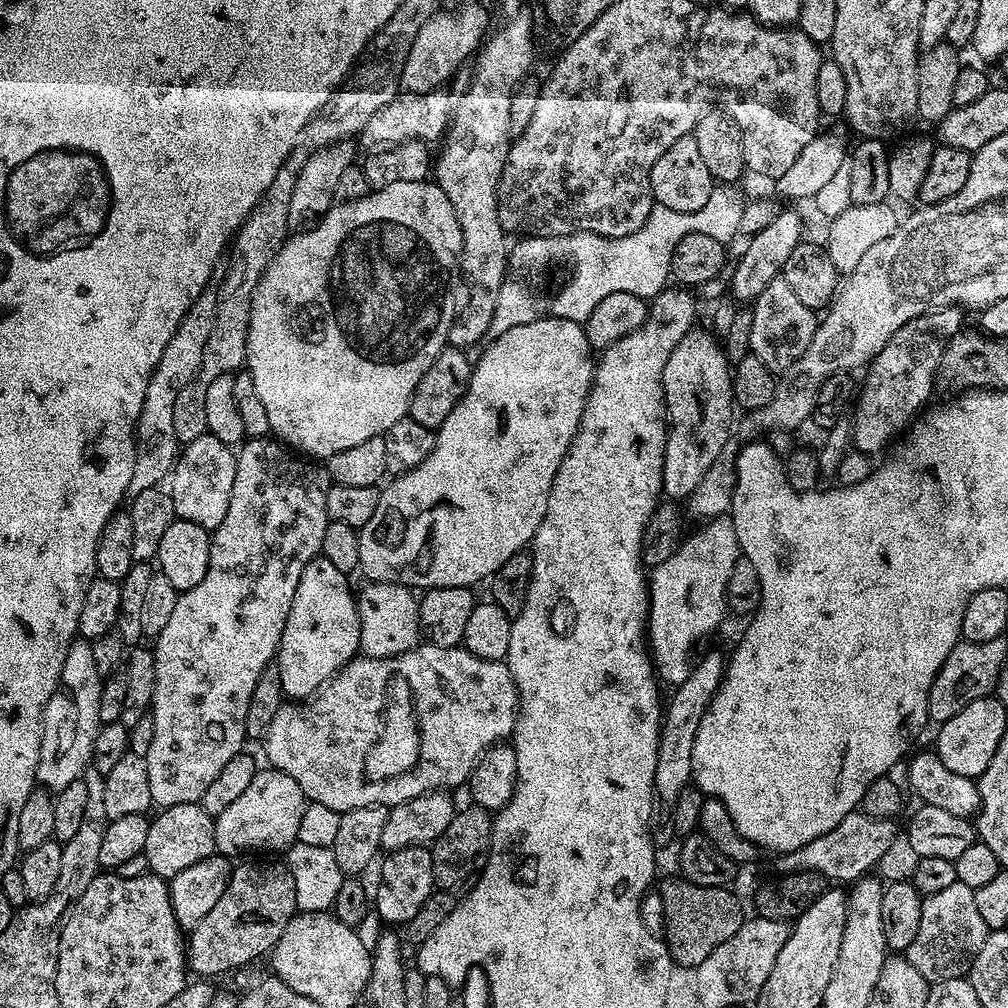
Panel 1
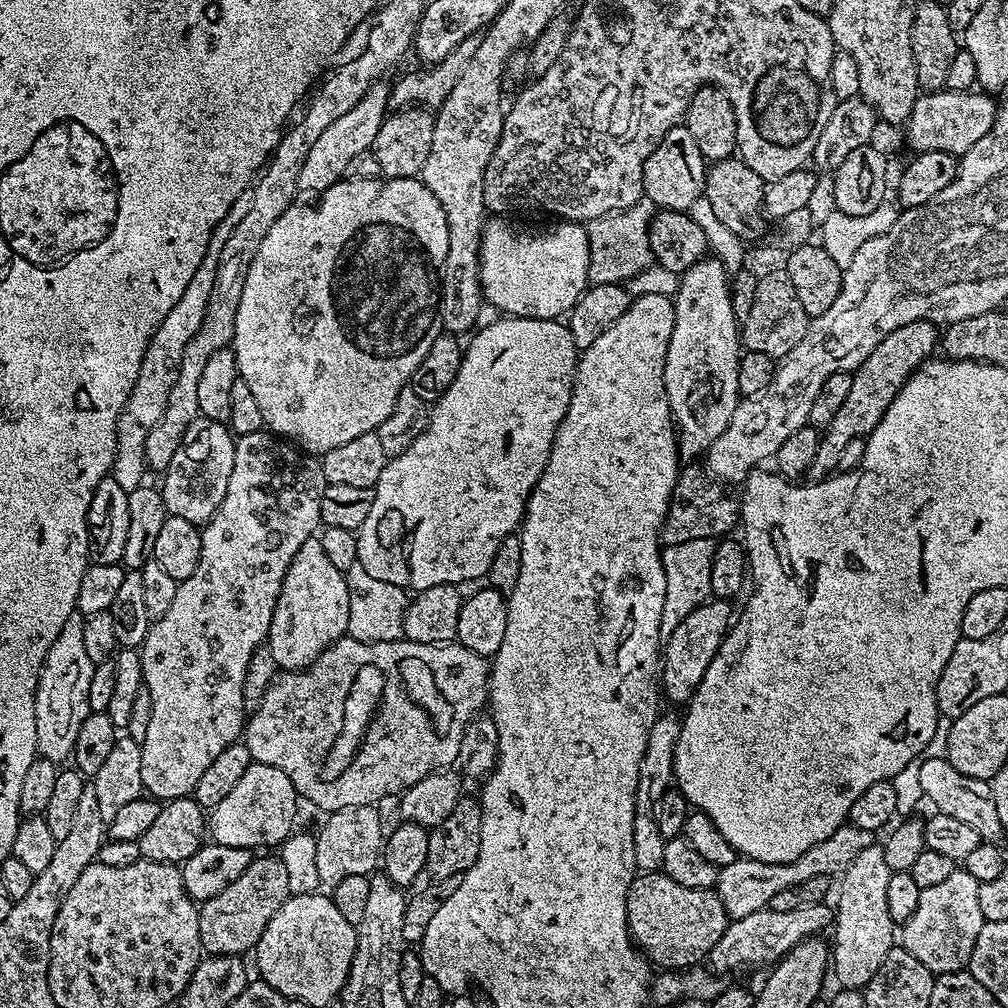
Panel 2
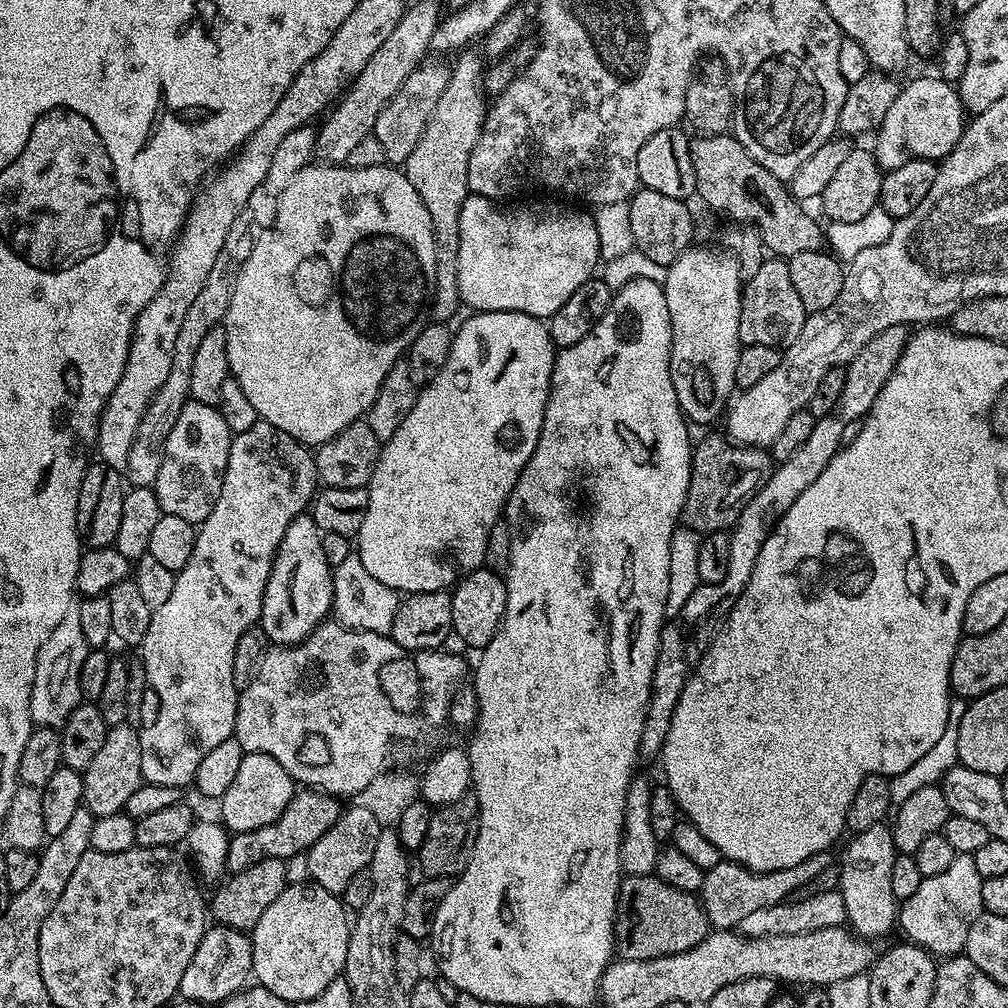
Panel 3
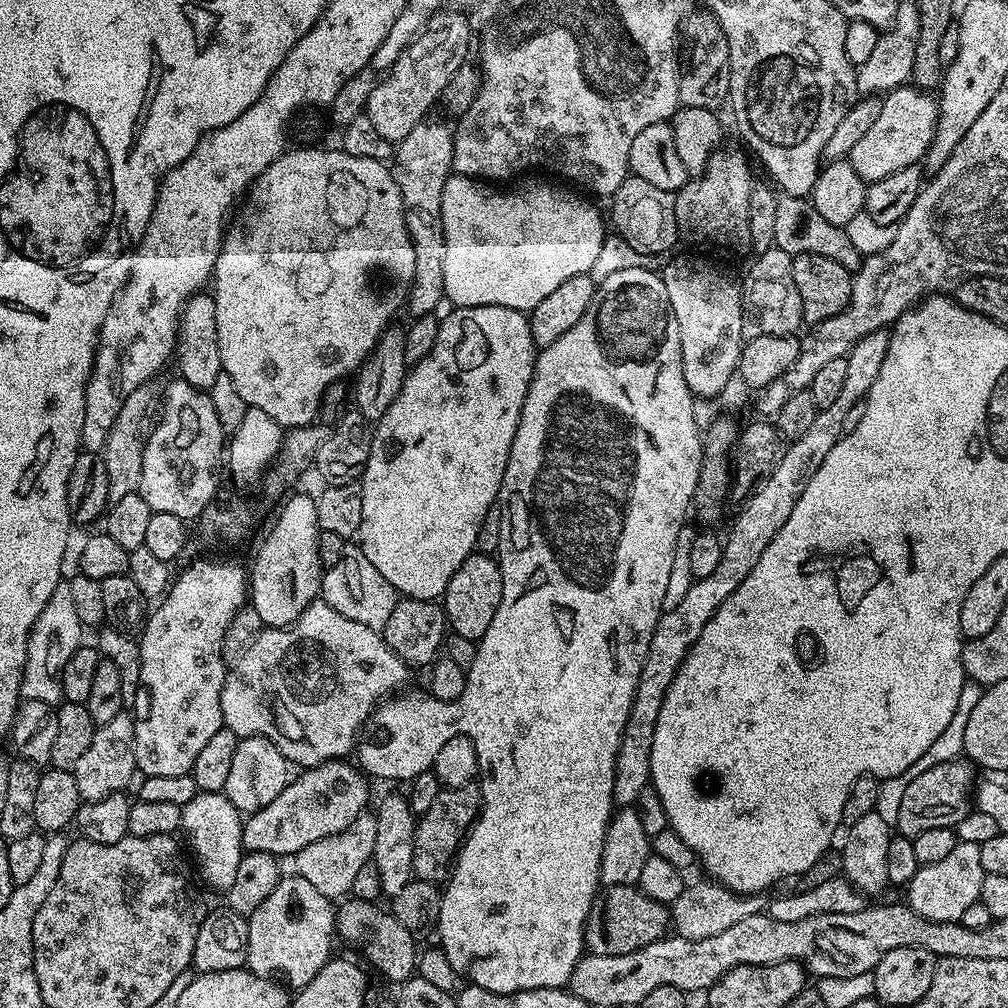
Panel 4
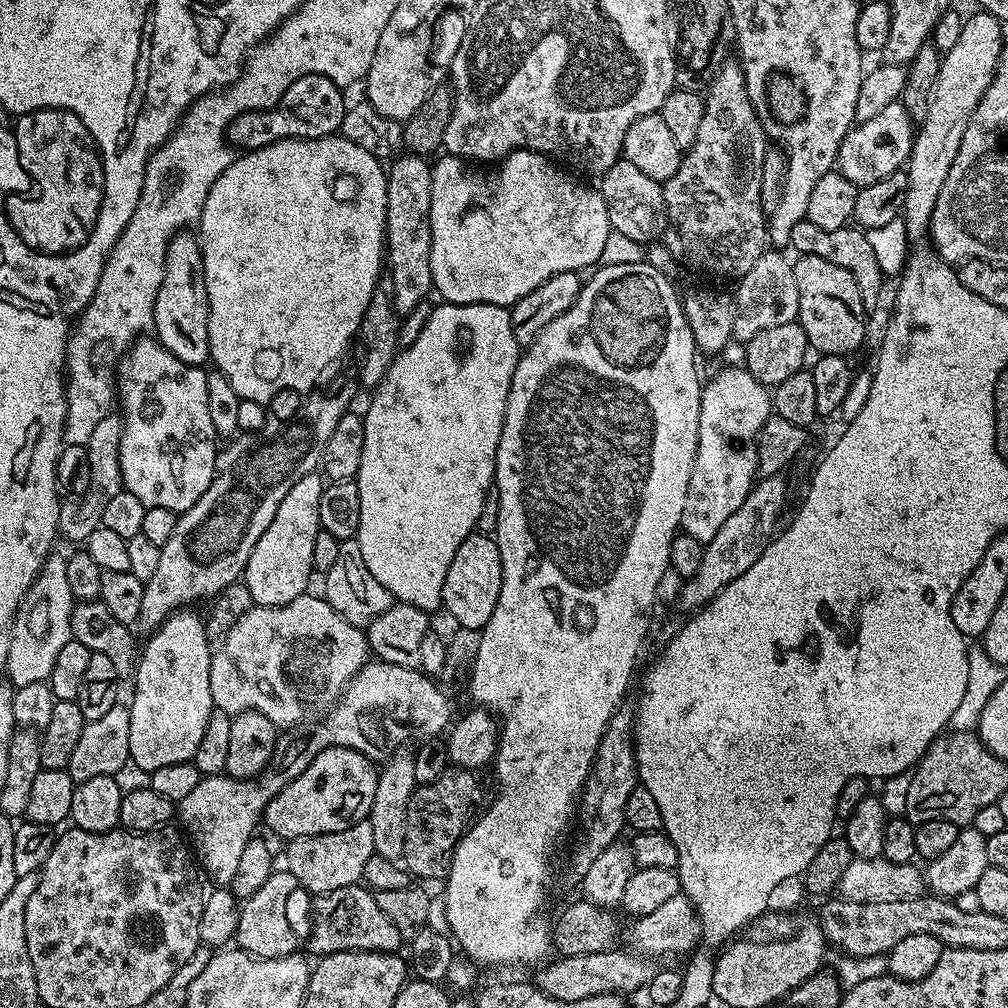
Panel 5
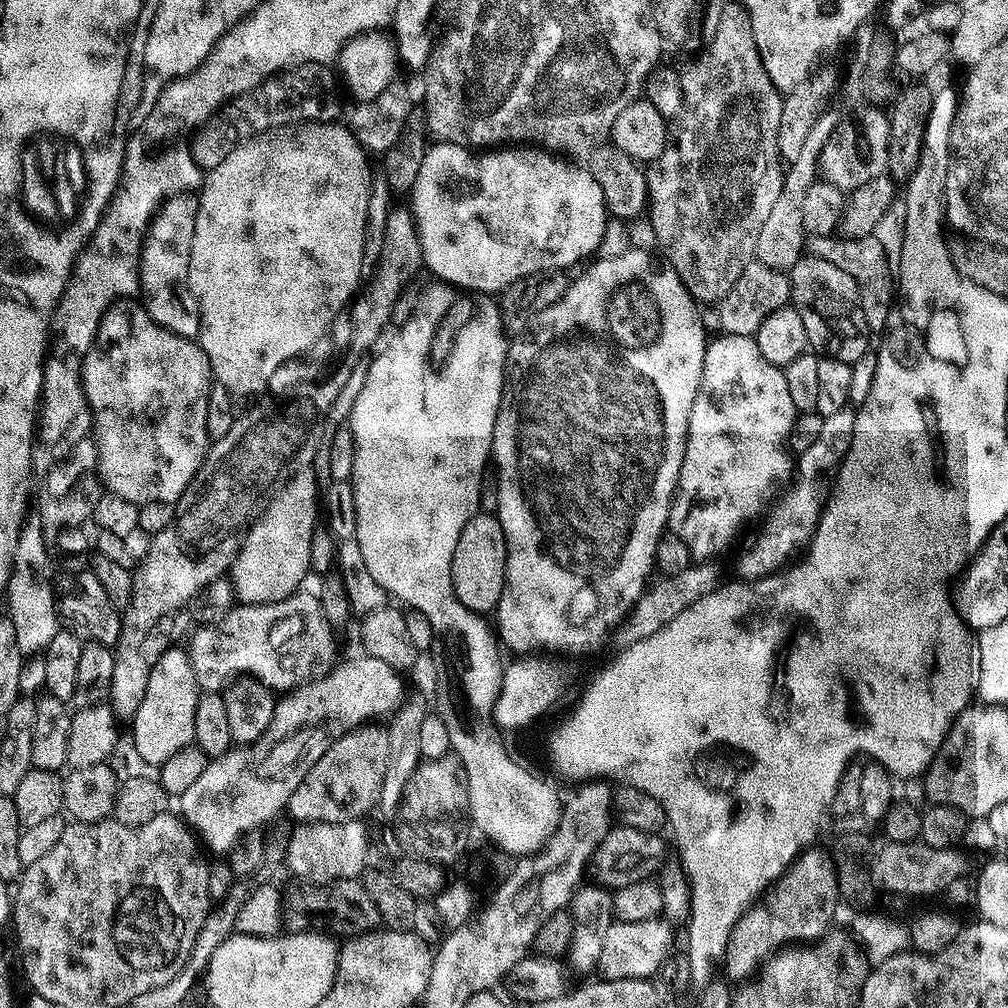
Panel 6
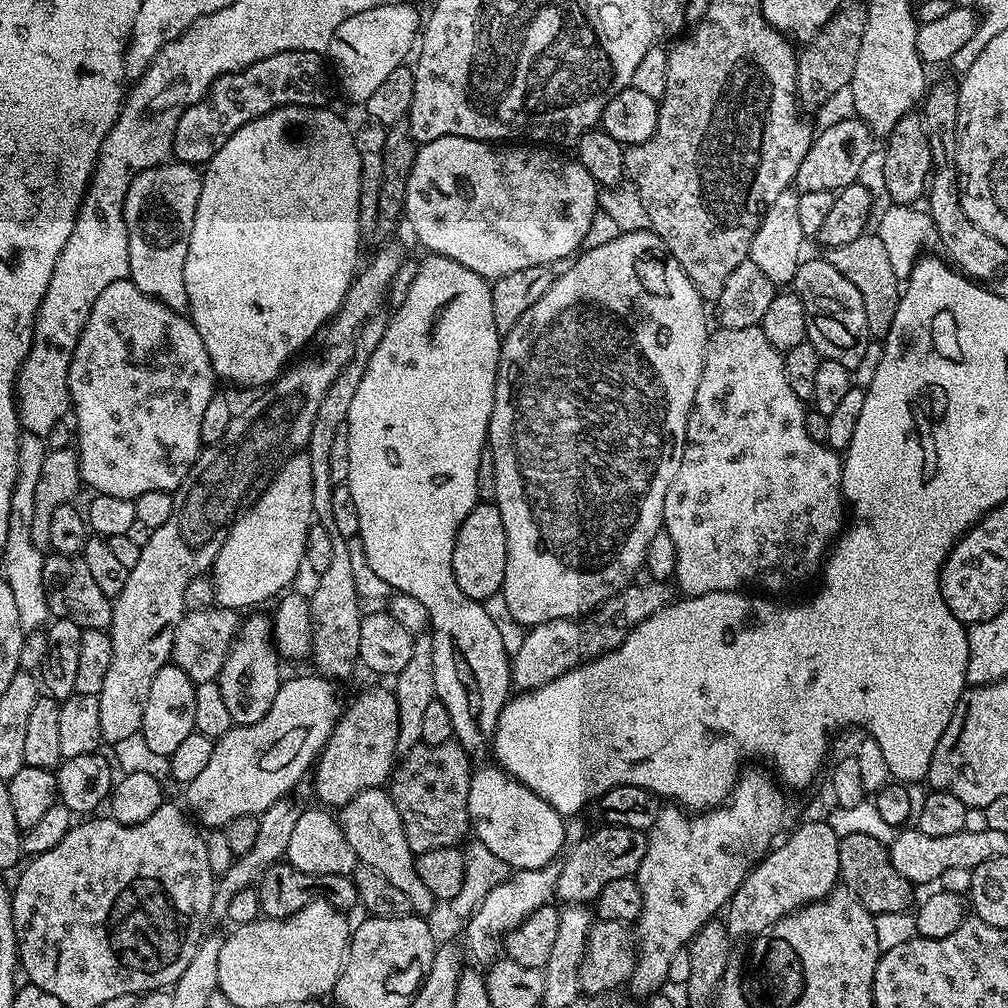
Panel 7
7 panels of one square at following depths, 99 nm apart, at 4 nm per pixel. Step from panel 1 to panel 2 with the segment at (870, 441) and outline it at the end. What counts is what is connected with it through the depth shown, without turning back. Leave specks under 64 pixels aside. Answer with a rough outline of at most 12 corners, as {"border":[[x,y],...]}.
{"border":[[931,320],[886,334],[852,372],[823,429],[809,481],[867,438],[902,386],[938,348]]}

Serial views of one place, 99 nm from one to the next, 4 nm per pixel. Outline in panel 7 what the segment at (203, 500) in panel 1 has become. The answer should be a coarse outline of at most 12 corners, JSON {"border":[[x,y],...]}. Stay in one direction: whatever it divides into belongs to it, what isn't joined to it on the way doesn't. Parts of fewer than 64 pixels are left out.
{"border":[[131,278],[68,367],[81,481],[175,493],[217,391],[187,315]]}

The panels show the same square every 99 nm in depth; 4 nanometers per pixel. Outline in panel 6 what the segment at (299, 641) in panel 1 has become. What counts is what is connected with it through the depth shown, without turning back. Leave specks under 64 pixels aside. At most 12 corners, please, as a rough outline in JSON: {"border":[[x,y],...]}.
{"border":[[311,467],[291,473],[230,569],[240,604],[278,604],[309,575]]}

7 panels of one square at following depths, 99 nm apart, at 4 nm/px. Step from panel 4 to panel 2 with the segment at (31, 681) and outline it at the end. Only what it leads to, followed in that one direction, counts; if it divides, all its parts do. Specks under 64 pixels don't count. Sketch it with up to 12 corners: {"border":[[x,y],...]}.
{"border":[[66,618],[40,671],[36,751],[71,757],[92,712],[85,619]]}

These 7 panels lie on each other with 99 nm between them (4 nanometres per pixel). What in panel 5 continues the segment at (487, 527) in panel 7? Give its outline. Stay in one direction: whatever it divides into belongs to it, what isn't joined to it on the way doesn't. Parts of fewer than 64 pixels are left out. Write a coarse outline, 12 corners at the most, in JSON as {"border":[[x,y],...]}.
{"border":[[472,532],[446,570],[440,599],[476,634],[502,594],[502,554]]}

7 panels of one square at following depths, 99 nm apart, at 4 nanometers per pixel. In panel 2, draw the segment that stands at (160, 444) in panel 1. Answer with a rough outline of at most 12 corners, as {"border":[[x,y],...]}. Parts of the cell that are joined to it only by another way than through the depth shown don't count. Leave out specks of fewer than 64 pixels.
{"border":[[251,195],[222,218],[178,306],[162,318],[118,418],[110,477],[145,483],[160,424],[182,354],[198,334],[222,246]]}

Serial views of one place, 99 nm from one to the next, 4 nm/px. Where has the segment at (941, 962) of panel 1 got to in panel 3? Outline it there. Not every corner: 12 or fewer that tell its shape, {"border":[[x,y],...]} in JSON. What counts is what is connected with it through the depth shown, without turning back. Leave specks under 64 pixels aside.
{"border":[[972,855],[899,907],[911,943],[959,955],[982,908]]}

